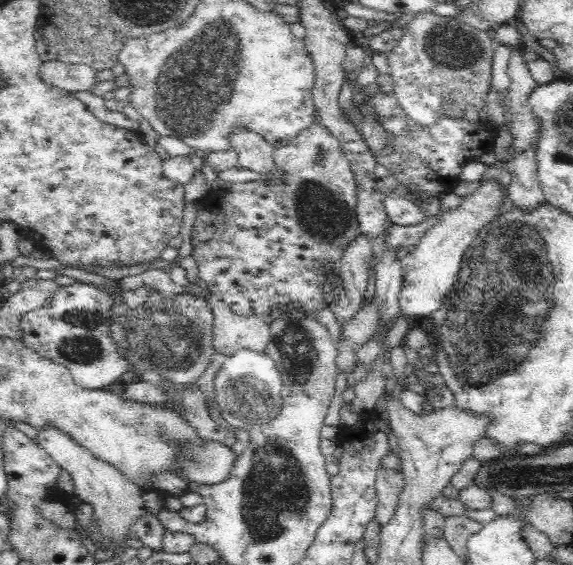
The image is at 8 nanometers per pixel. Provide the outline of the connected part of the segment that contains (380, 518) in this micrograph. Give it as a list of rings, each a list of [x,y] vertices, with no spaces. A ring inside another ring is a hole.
[[[380,466],[376,471],[377,505],[375,508],[375,521],[380,526],[388,524],[392,516],[394,516],[403,486],[402,475],[396,469],[384,469]]]

